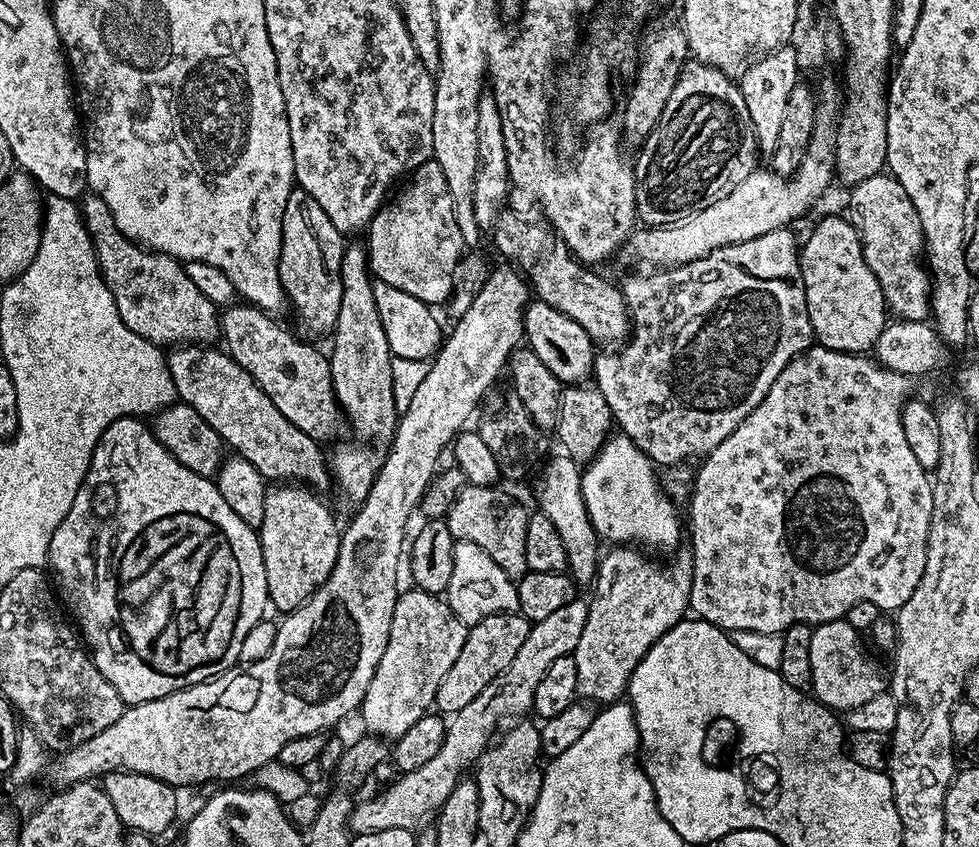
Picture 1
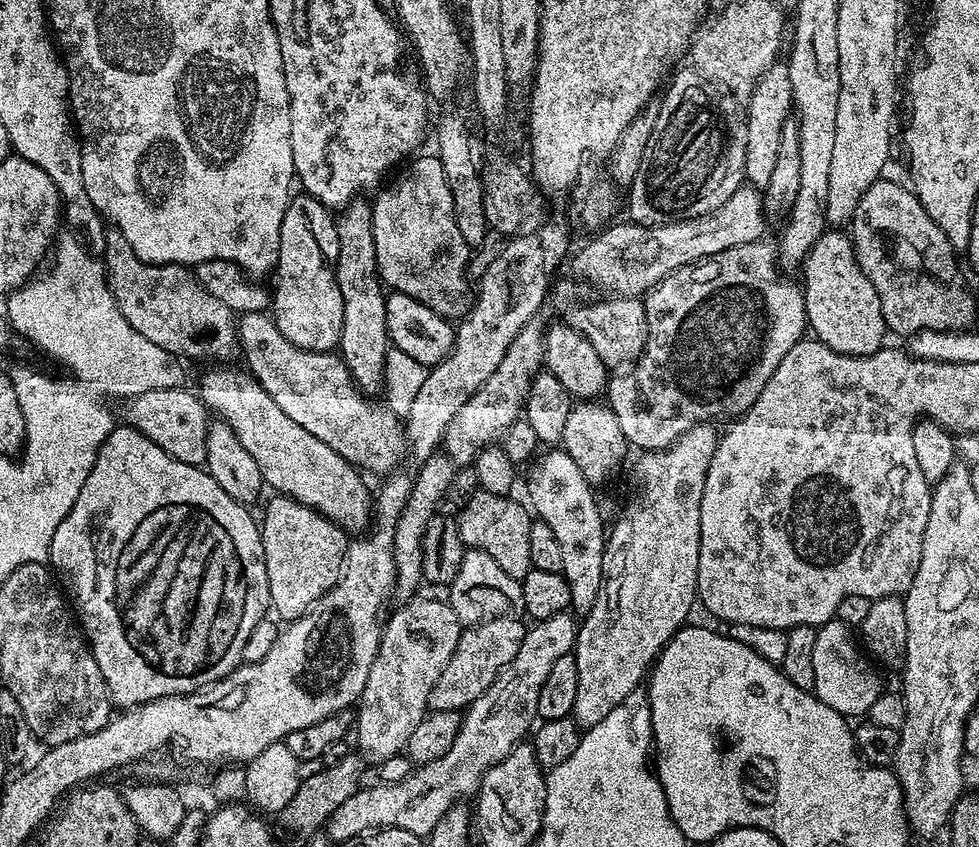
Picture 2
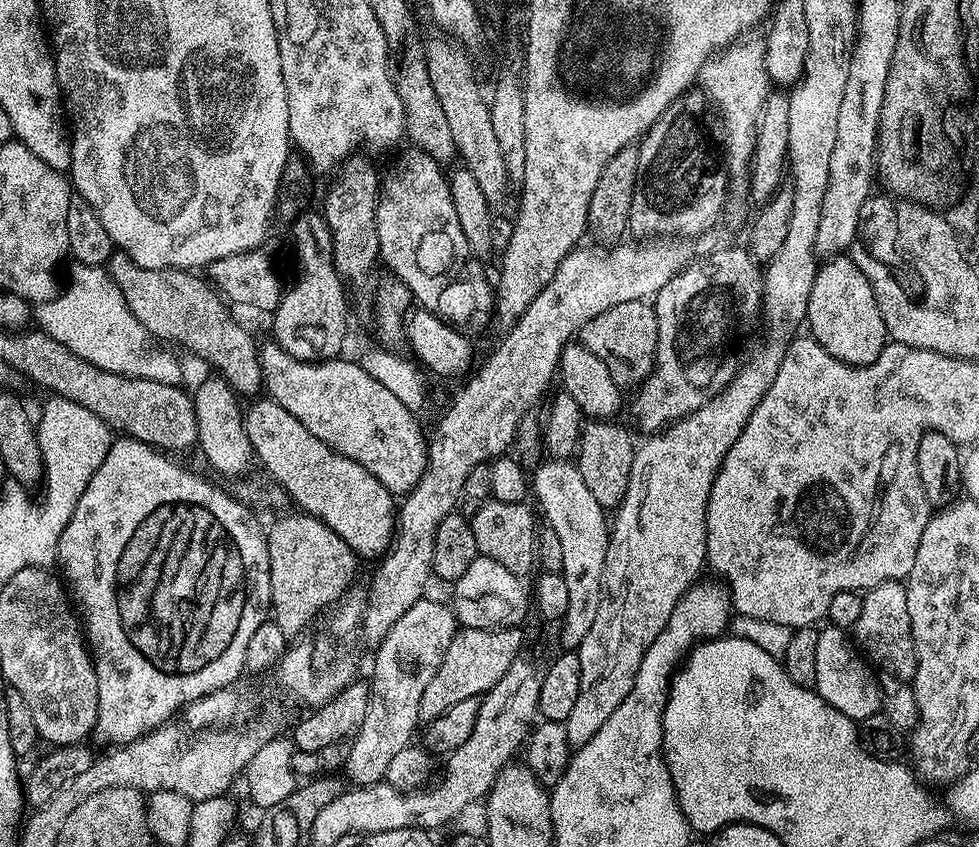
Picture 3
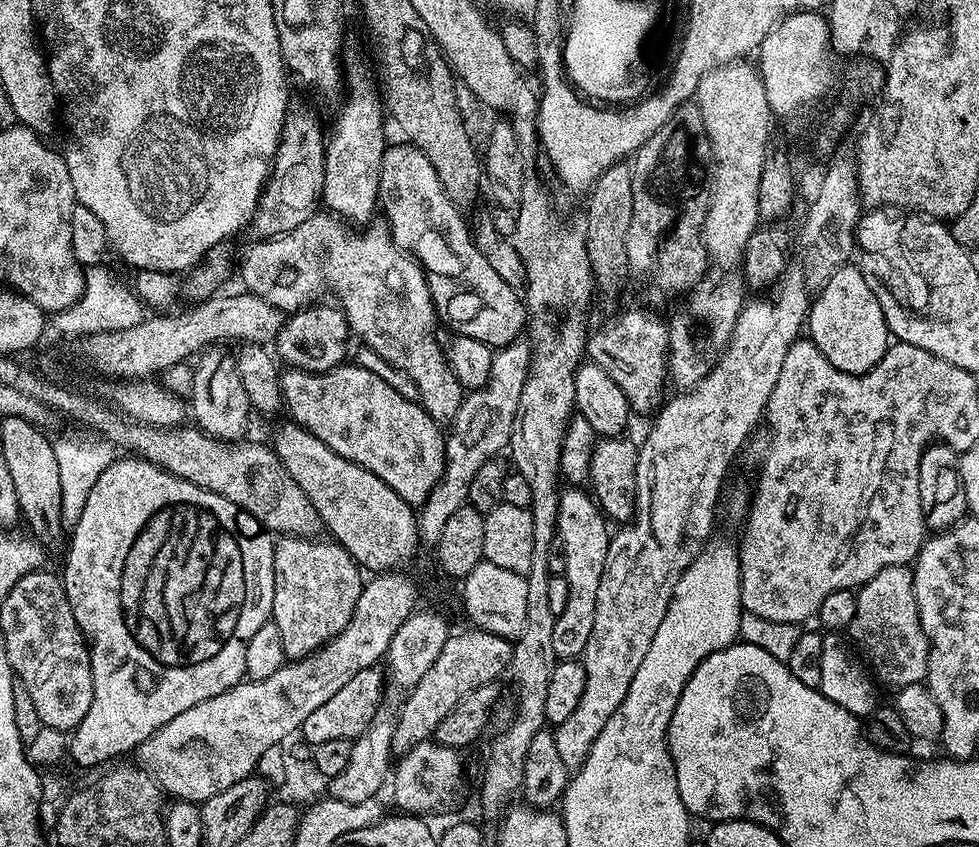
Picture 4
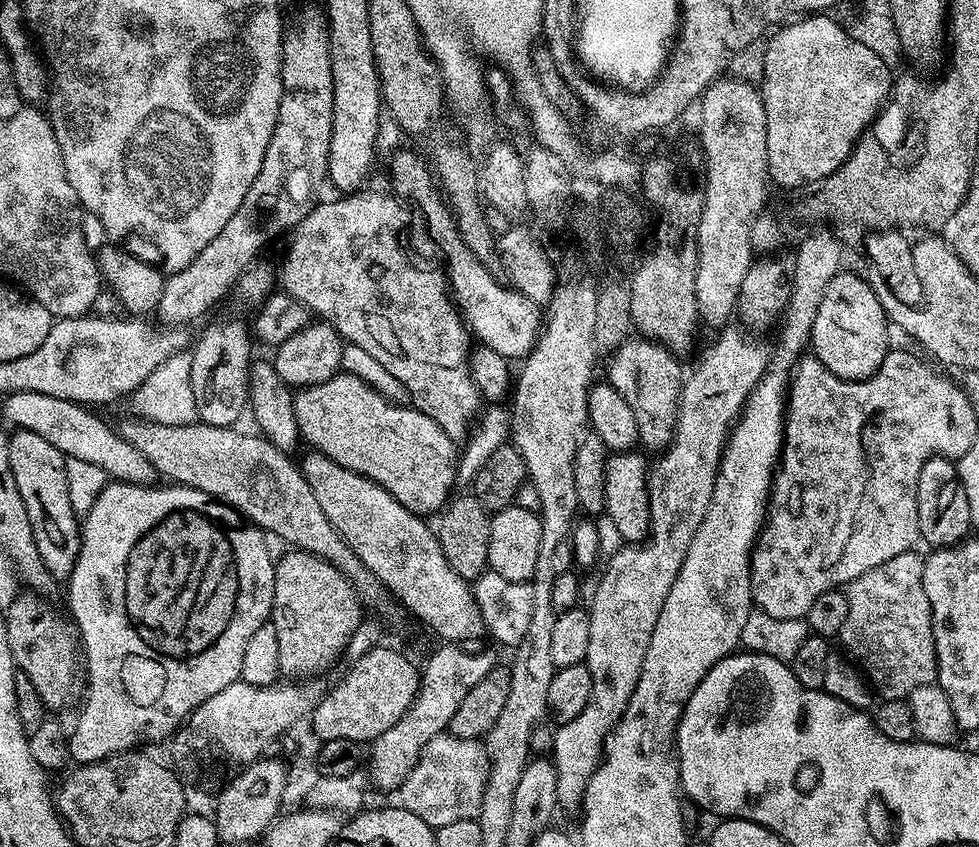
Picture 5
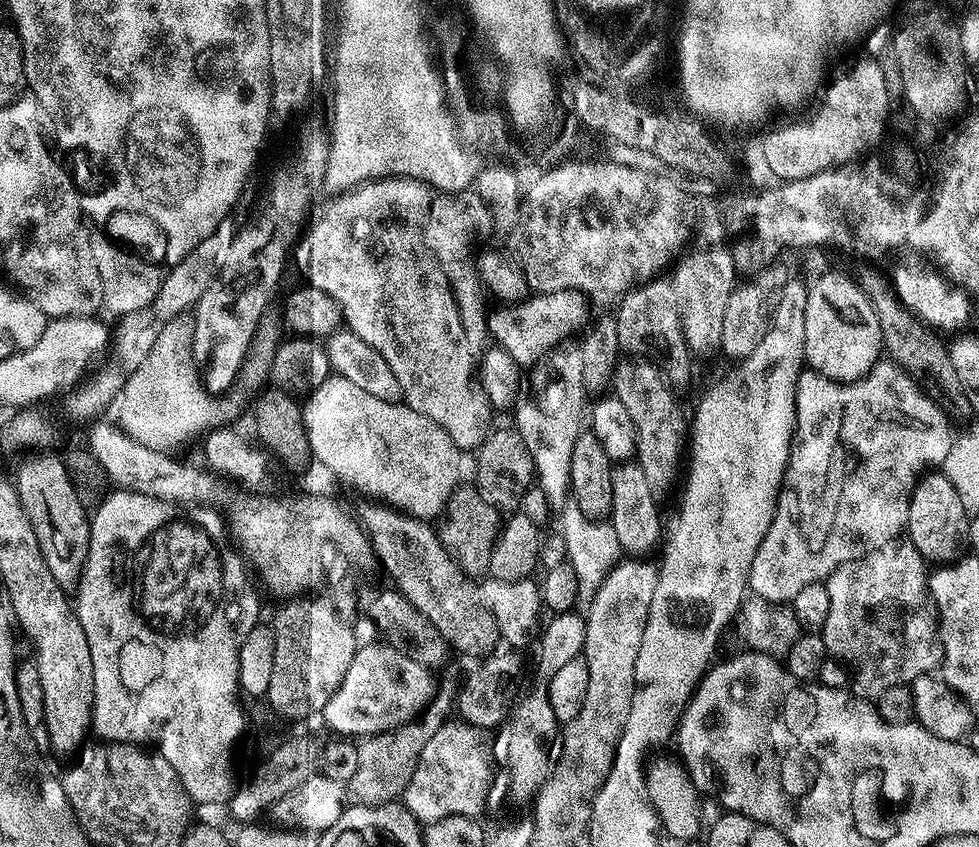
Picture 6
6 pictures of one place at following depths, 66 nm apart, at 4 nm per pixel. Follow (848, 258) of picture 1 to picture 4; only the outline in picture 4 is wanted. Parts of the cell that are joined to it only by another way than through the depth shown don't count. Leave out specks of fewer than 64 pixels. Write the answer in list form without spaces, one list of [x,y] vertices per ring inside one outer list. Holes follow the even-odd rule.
[[[845,266],[824,283],[815,293],[808,309],[807,335],[826,354],[826,362],[855,376],[868,372],[887,354],[890,333],[882,306],[868,285],[868,276],[859,267]]]

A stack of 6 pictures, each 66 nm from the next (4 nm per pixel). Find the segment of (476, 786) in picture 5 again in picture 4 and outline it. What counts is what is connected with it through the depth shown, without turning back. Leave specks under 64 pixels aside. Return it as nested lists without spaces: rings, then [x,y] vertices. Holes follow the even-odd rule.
[[[424,740],[415,744],[410,751],[403,753],[395,763],[390,789],[398,807],[403,813],[428,816],[450,807],[460,788],[462,774],[461,753],[450,747],[444,747],[435,740]]]

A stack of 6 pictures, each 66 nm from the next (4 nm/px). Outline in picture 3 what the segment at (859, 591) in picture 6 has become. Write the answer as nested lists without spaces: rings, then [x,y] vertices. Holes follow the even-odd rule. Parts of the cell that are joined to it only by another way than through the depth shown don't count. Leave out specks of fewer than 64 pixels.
[[[887,580],[877,588],[867,589],[863,598],[862,615],[858,617],[854,629],[854,640],[859,651],[881,673],[884,671],[886,675],[893,676],[896,682],[910,682],[916,673],[916,647],[910,626],[910,609],[906,604],[905,585],[898,580]]]

